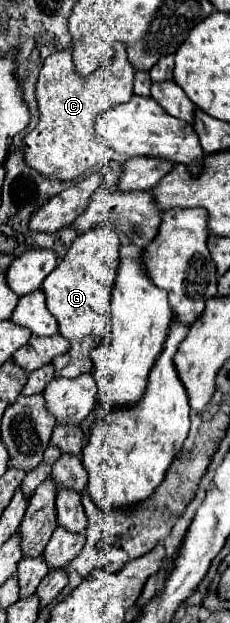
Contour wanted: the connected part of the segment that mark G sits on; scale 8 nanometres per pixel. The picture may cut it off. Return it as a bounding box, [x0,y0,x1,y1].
[43,226,119,378]

